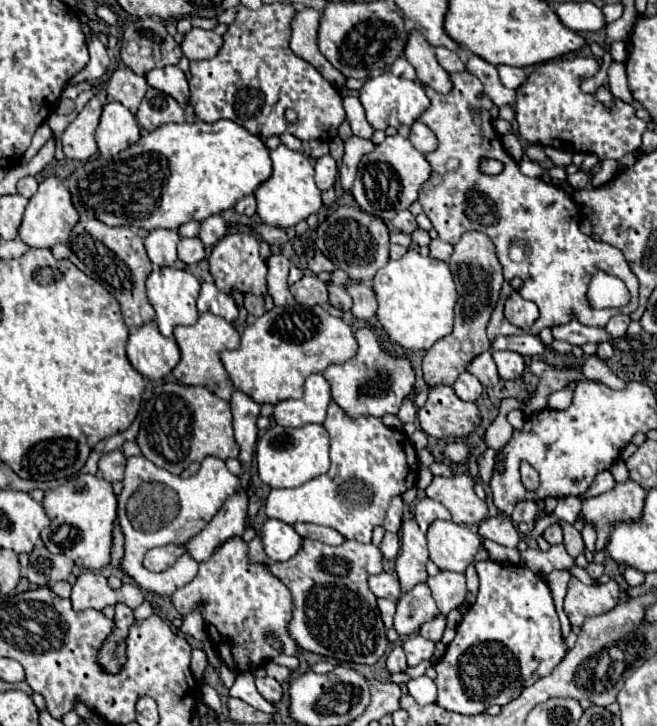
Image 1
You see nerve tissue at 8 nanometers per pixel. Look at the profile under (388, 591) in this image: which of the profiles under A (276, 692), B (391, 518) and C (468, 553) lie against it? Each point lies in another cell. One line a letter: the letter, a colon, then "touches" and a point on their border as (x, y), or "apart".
A: apart
B: apart
C: apart

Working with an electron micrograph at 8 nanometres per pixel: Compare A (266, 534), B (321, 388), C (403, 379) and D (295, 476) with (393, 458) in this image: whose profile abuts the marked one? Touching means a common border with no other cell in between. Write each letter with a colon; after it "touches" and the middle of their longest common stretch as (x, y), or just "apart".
A: touches (278, 519)
B: touches (326, 411)
C: touches (352, 415)
D: touches (318, 475)

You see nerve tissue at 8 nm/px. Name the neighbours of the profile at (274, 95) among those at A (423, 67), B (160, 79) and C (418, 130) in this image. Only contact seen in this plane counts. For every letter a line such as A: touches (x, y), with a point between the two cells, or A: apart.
A: apart
B: touches (189, 91)
C: apart

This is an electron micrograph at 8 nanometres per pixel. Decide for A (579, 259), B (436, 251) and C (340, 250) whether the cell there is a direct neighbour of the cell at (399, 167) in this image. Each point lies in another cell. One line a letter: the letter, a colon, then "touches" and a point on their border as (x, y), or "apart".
A: touches (427, 178)
B: apart
C: touches (373, 215)

